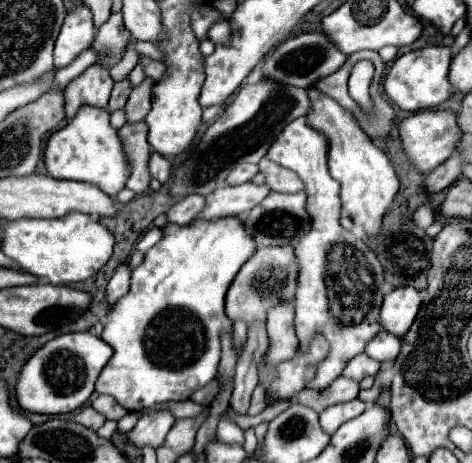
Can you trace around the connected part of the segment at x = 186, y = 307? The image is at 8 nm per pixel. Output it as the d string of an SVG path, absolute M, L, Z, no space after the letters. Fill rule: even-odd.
M220 218L220 220L212 220L212 222L204 222L200 220L194 226L174 226L168 224L166 228L166 236L146 252L144 262L132 270L132 284L126 296L122 296L108 312L108 322L104 326L102 338L114 348L114 356L110 358L110 362L104 366L104 370L100 372L98 380L96 380L96 392L98 394L108 394L112 396L120 406L124 406L128 412L136 412L140 408L150 408L156 402L166 402L166 400L188 400L192 396L192 392L196 392L198 388L206 386L208 382L212 382L216 378L216 368L220 362L220 332L222 330L230 330L232 322L228 320L228 316L224 314L224 296L228 290L228 284L234 280L234 276L238 274L238 270L242 268L242 264L256 252L256 244L254 240L246 234L244 224L240 224L238 218Z

